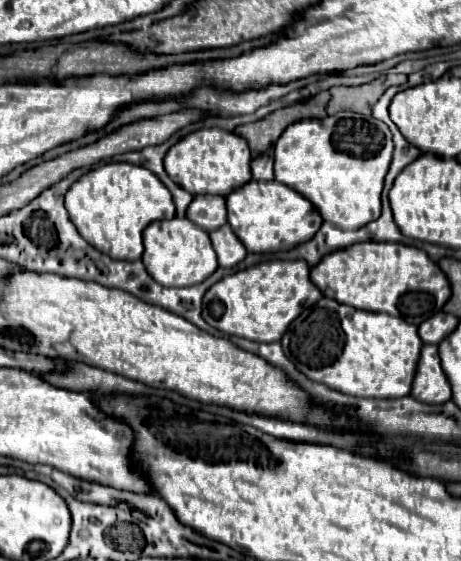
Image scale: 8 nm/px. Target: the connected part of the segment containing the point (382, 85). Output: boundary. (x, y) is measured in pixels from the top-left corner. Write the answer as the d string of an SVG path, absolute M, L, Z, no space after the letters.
M384 75L380 79L374 79L362 87L330 87L330 103L328 103L328 115L334 115L338 111L358 111L362 115L372 113L372 105L380 99L380 95L392 87L392 85L404 85L406 75Z

